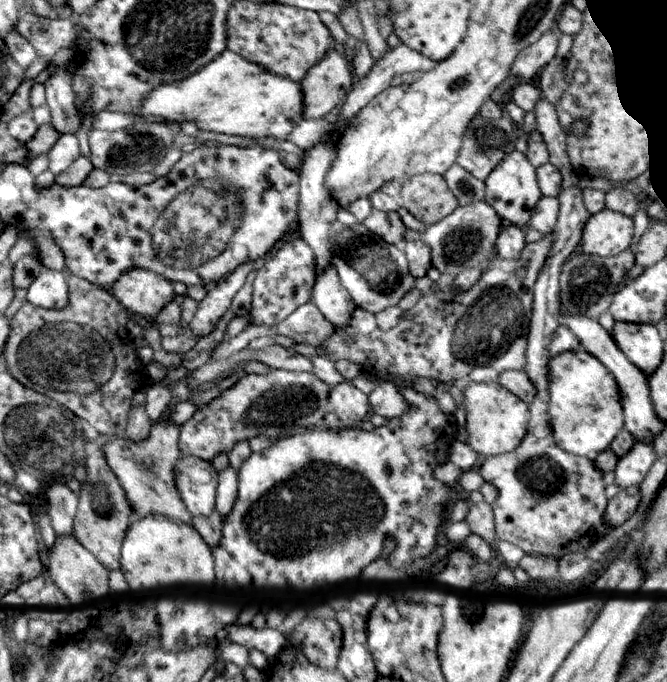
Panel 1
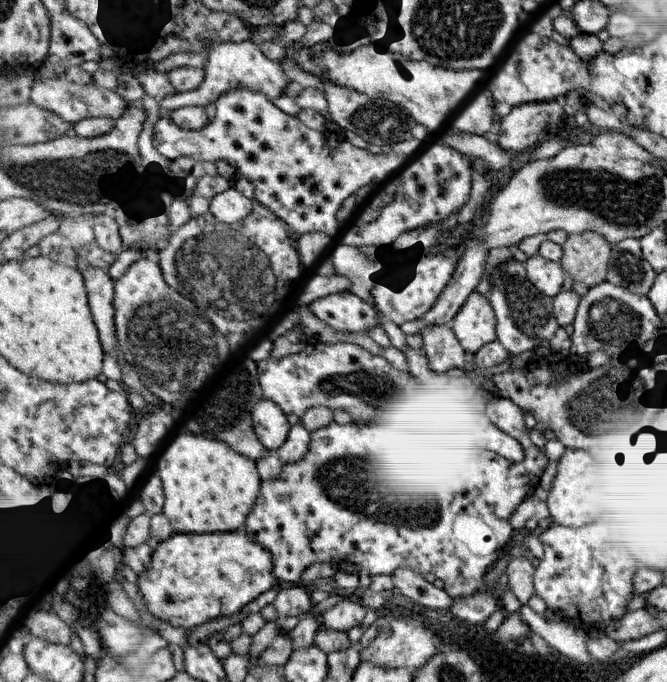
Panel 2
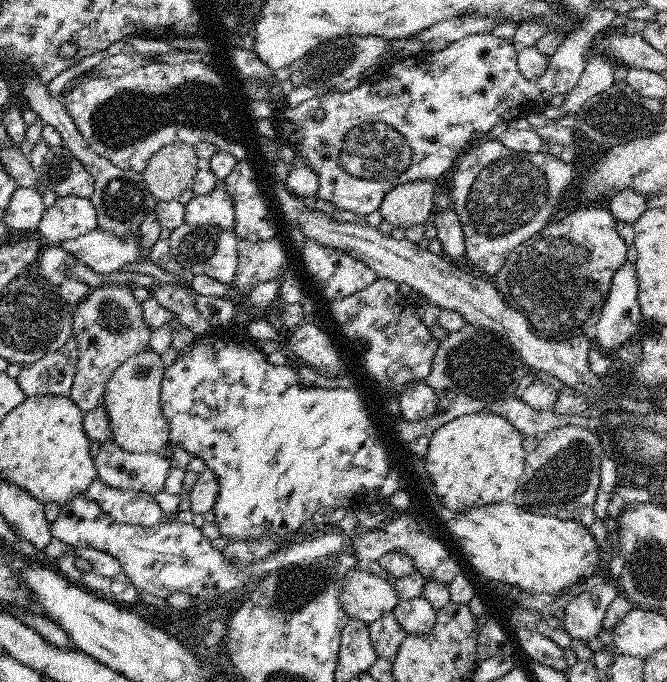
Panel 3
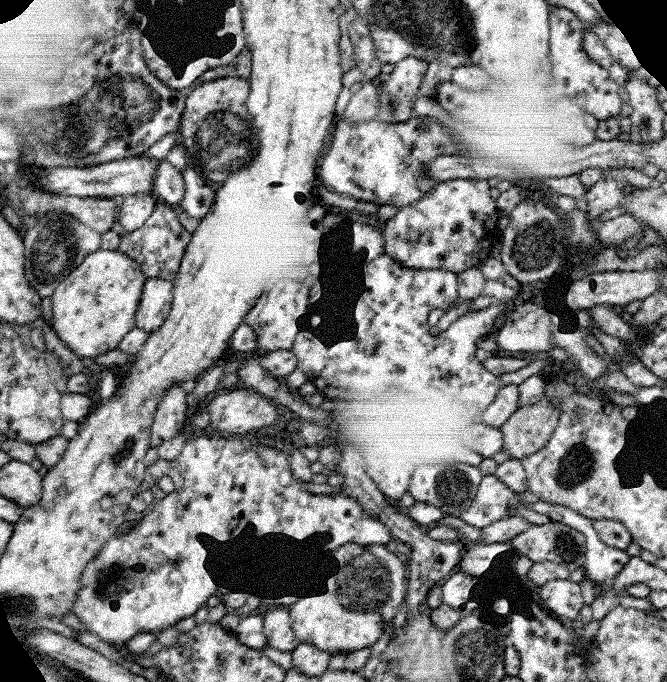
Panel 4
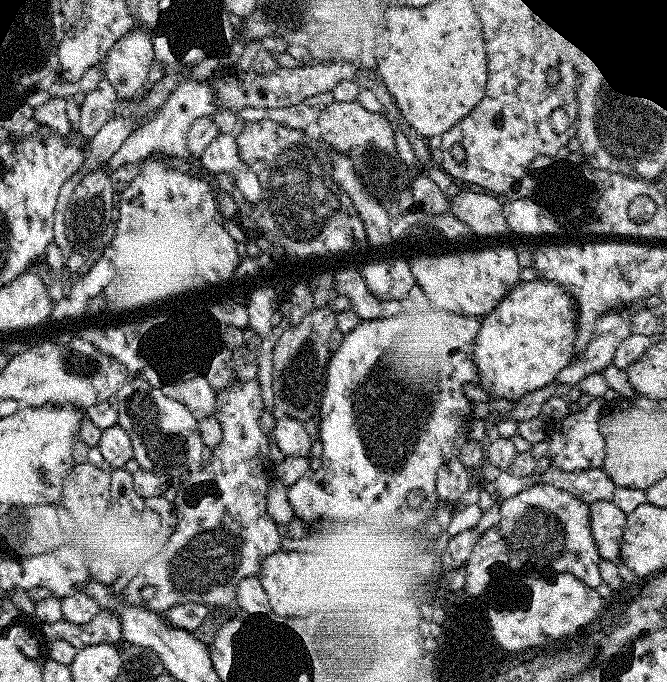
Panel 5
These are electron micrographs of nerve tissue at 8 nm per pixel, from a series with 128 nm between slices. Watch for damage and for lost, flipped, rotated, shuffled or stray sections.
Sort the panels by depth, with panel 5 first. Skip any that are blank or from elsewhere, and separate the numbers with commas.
5, 1, 2, 3, 4

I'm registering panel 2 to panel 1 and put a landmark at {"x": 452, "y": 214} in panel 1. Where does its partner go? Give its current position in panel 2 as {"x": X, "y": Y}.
{"x": 610, "y": 282}

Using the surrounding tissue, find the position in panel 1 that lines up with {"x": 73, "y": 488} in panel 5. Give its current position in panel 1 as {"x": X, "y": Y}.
{"x": 427, "y": 180}

